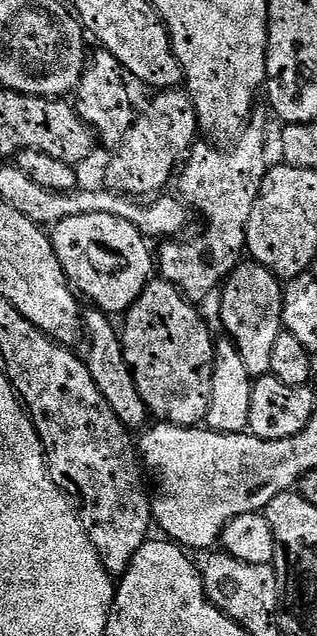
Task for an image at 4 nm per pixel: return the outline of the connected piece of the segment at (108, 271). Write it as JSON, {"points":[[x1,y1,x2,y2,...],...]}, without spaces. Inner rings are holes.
{"points":[[110,214,68,216,53,226,52,240,66,280,83,298,90,300,91,306,115,315,125,309,133,310,139,304,138,296,149,283,150,272,155,272,156,261,152,249,150,253,146,246,147,238,130,221]]}

